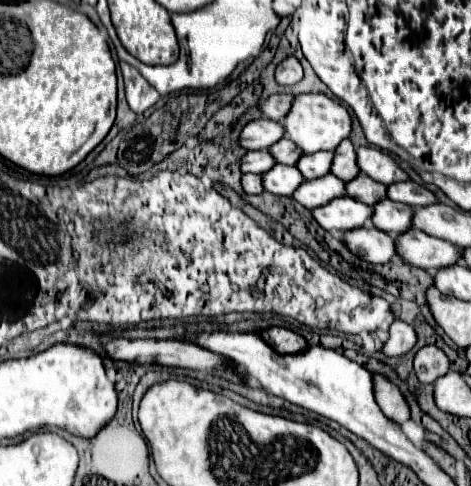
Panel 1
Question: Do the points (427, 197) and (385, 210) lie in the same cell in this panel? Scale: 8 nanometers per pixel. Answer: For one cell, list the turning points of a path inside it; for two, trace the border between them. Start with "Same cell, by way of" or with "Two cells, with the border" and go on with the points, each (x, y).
Two cells, with the border (386, 199), (391, 199), (393, 202), (400, 202), (401, 204), (407, 204), (407, 206), (410, 206), (413, 209)

